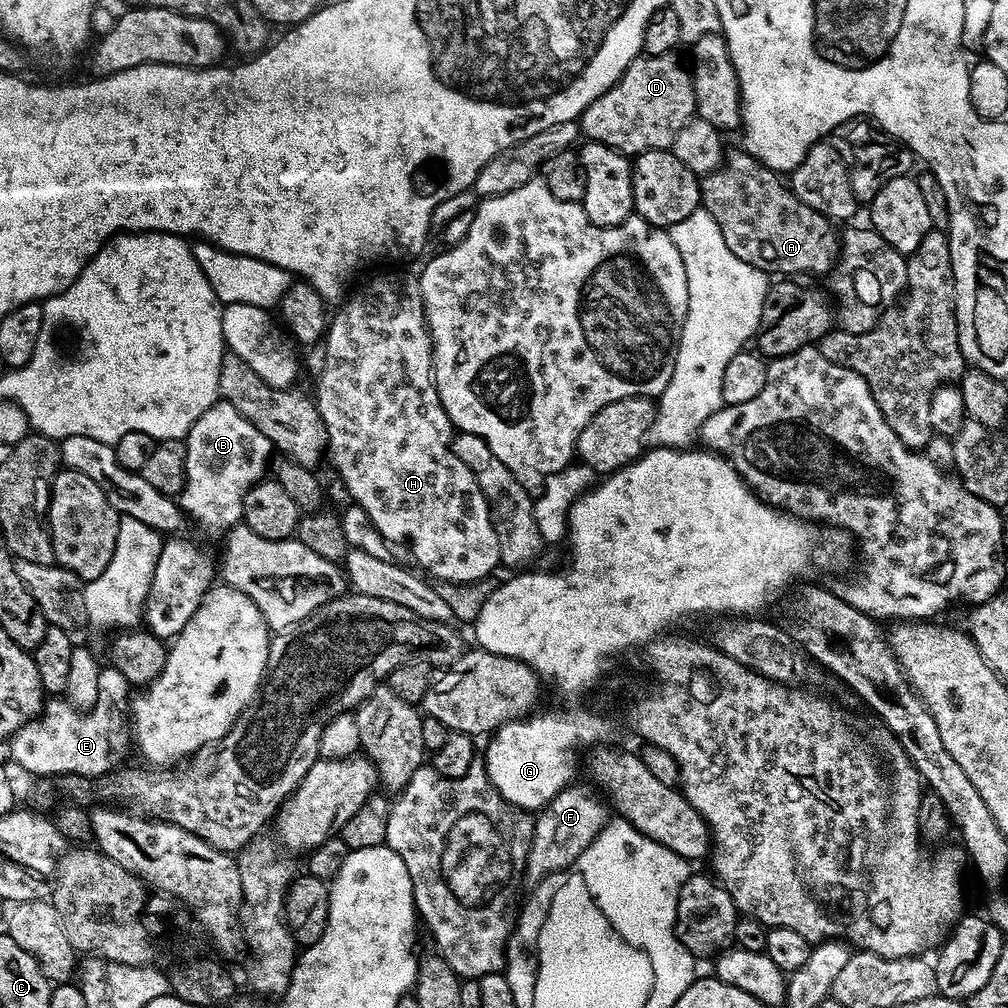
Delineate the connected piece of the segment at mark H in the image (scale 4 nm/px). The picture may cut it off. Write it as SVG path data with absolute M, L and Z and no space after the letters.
M415 275L380 276L377 280L370 281L365 288L358 289L351 296L352 293L335 309L326 329L326 339L322 344L324 369L320 372L320 381L316 384L316 392L314 391L316 408L320 411L320 417L326 426L328 435L327 459L329 461L332 459L332 464L336 467L336 472L340 475L345 490L353 496L351 499L354 504L369 515L370 524L380 532L382 538L392 546L405 544L406 547L412 548L412 556L416 559L417 564L415 567L421 573L427 574L433 581L445 584L472 584L475 580L487 580L493 575L492 571L500 564L498 534L492 525L492 512L488 508L484 491L478 486L474 474L470 474L470 470L464 465L462 458L458 458L454 454L450 443L454 436L454 429L438 398L436 380L432 377L432 339L424 317L424 303L420 293L419 279Z

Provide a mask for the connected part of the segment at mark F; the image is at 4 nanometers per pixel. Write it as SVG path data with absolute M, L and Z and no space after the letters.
M583 783L567 786L537 813L533 821L530 850L524 862L523 879L527 883L529 880L529 885L535 886L547 876L567 870L610 822L607 803L599 795L592 794L589 783Z

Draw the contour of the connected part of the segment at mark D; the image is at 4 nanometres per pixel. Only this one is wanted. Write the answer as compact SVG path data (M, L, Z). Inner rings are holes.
M676 54L636 57L625 70L624 77L606 94L602 94L580 115L581 133L589 141L605 144L629 158L641 156L646 150L671 149L678 130L696 111L694 86L689 65Z

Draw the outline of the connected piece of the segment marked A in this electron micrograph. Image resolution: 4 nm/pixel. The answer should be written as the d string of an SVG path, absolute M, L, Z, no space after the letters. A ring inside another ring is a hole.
M729 151L720 163L719 168L708 173L700 180L701 205L712 215L714 222L722 230L722 238L730 250L730 254L738 254L742 262L750 262L750 266L761 268L769 274L779 274L784 278L799 277L799 272L813 272L823 277L831 272L832 265L838 256L838 232L835 232L833 221L818 210L806 206L792 193L791 187L784 184L779 175L754 159L749 152Z

